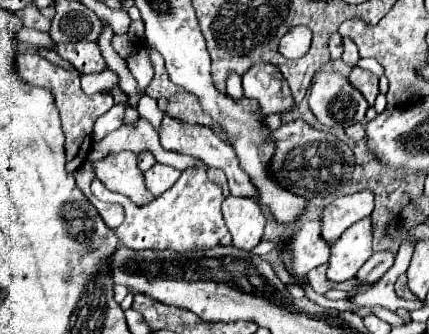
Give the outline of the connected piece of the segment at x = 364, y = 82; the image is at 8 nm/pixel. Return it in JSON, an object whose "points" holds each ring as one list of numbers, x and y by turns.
{"points":[[354,67,348,79,352,81,352,85,356,85,356,89,360,89,360,93,366,97,366,101,372,107,374,101,376,101,376,97,378,97,378,93,380,93,378,91,378,77,372,75,370,71,364,71,364,69]]}

